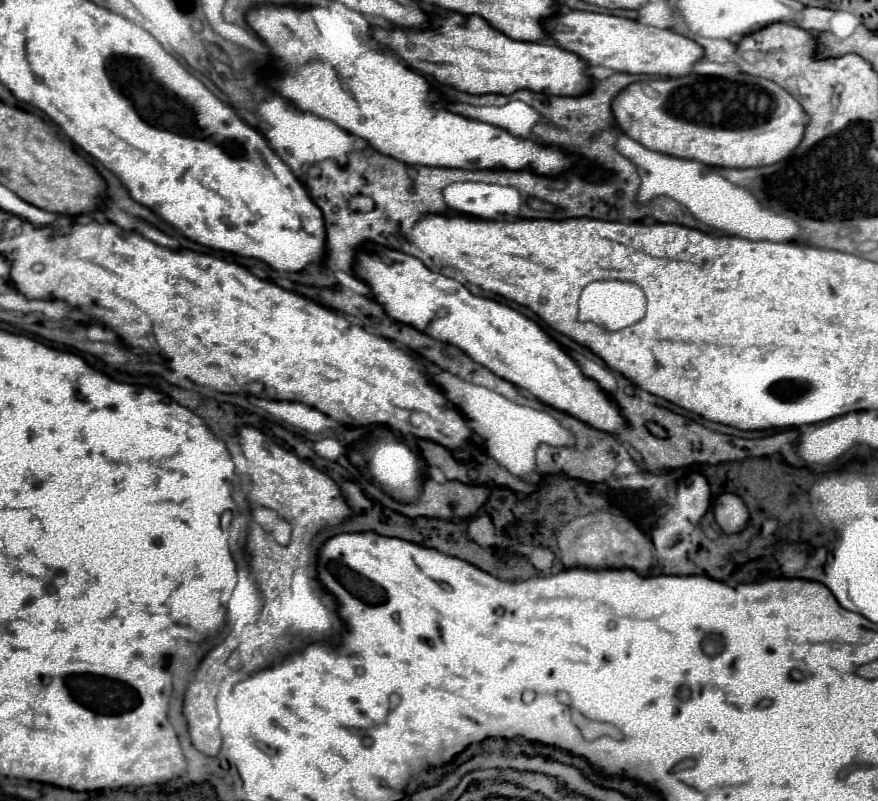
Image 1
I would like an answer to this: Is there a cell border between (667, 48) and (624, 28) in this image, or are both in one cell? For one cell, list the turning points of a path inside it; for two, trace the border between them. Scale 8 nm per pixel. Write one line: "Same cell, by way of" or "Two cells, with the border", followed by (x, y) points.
Same cell, by way of (646, 48)

